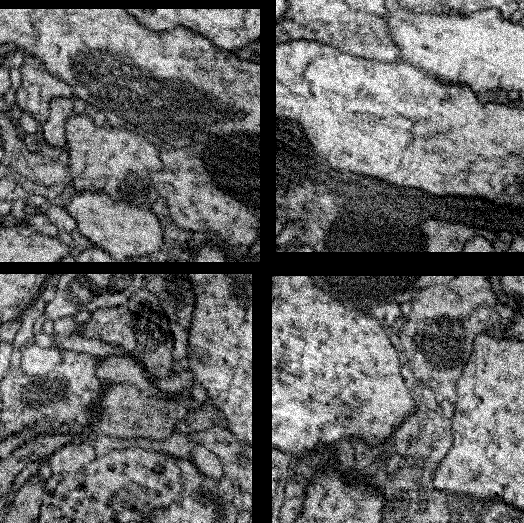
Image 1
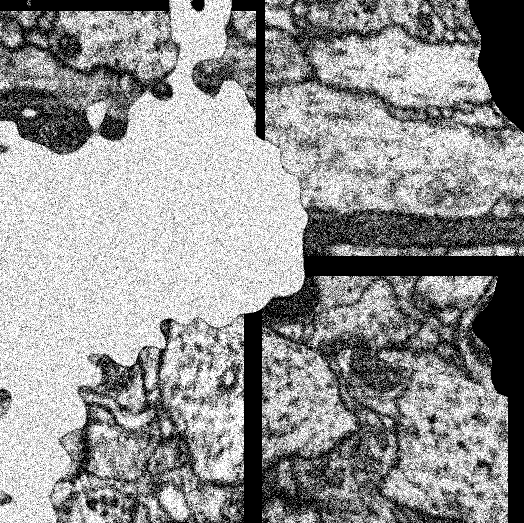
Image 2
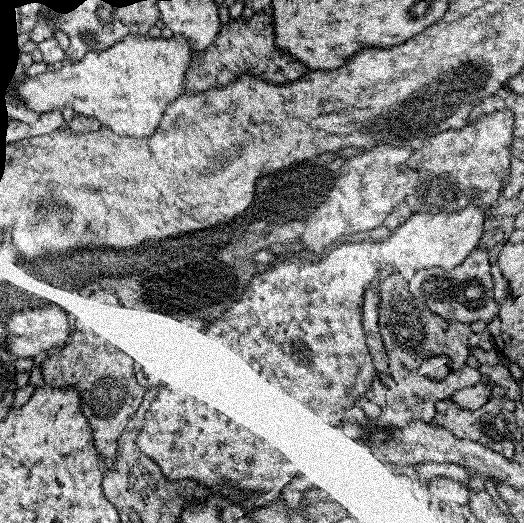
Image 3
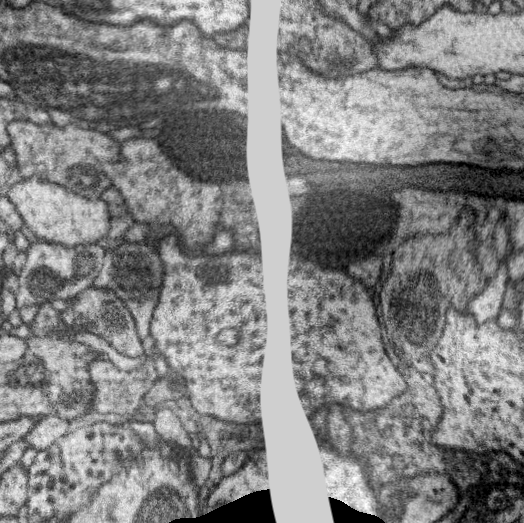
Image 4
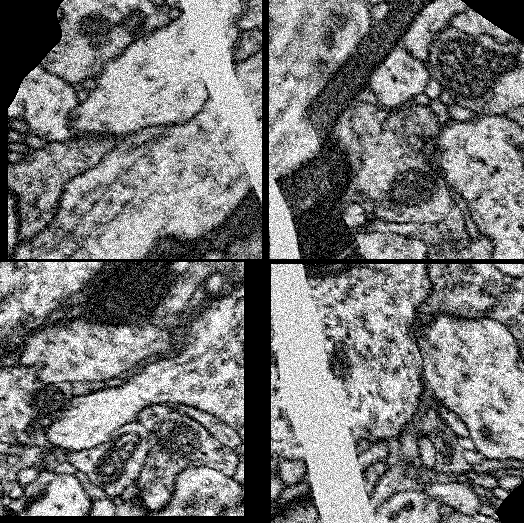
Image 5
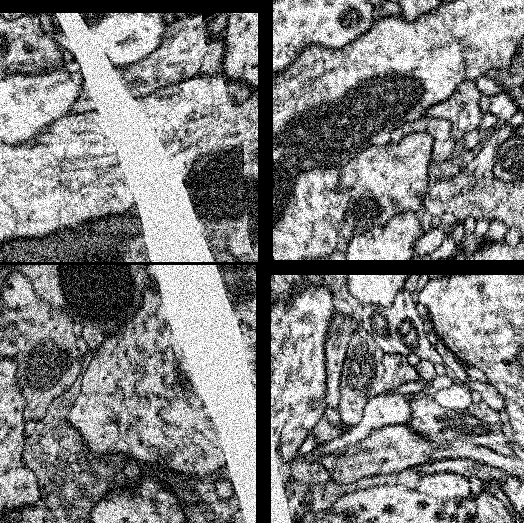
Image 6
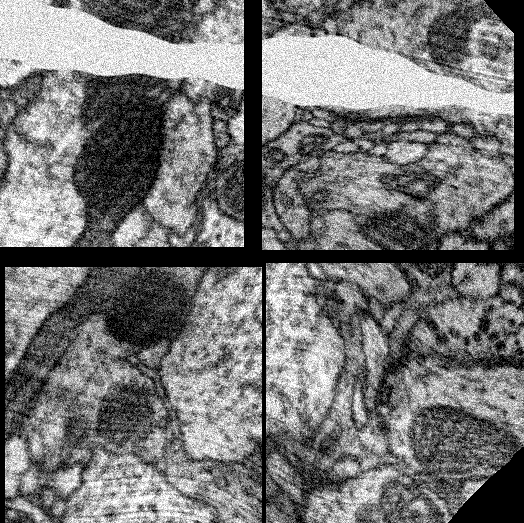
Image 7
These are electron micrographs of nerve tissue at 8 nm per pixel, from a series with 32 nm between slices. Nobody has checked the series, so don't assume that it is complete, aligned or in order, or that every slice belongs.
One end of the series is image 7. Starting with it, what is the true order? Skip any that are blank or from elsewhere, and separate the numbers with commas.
7, 4, 2, 1, 6, 3, 5

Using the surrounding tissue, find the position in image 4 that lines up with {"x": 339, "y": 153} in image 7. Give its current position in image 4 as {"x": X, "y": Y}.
{"x": 38, "y": 313}

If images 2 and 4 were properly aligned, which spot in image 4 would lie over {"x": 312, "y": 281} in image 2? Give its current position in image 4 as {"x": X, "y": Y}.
{"x": 402, "y": 206}

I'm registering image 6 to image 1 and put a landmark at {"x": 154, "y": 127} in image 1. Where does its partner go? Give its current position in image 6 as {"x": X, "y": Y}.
{"x": 341, "y": 147}

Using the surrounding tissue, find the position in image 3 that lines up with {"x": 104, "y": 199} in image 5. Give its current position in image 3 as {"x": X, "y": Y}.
{"x": 248, "y": 115}

